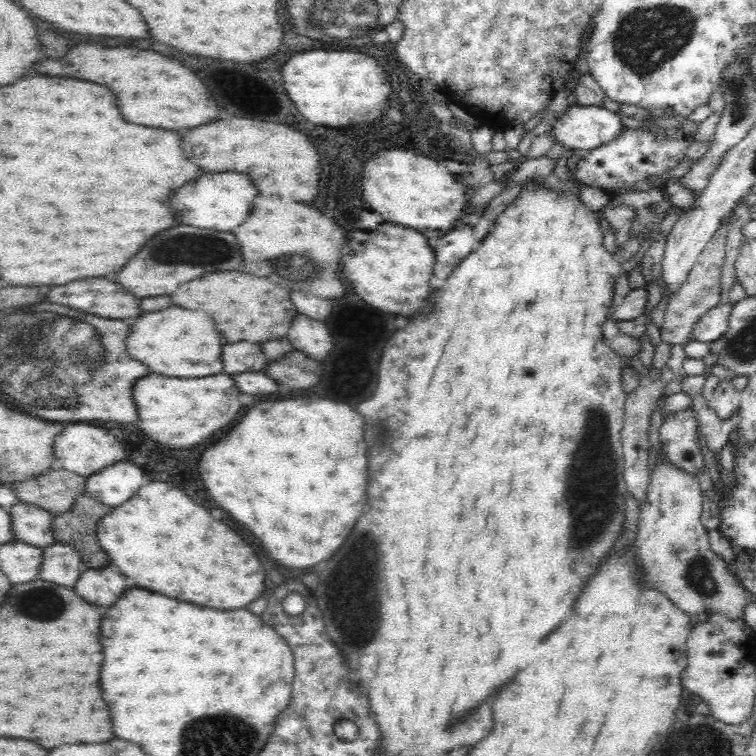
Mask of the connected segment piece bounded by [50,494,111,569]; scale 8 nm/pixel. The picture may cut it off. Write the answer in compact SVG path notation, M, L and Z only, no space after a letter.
M80 495L66 512L52 518L50 529L53 539L74 547L88 569L110 566L107 554L102 550L96 536L98 521L110 509L110 506L103 505L94 498Z

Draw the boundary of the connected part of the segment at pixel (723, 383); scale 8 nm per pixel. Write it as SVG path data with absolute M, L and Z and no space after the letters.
M711 374L703 386L703 398L719 419L727 420L739 410L739 390L728 377L719 378Z

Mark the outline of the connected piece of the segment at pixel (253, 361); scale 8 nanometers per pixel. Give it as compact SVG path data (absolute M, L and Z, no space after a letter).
M232 342L222 346L222 366L224 374L238 374L238 372L260 372L266 364L262 350L250 342Z

